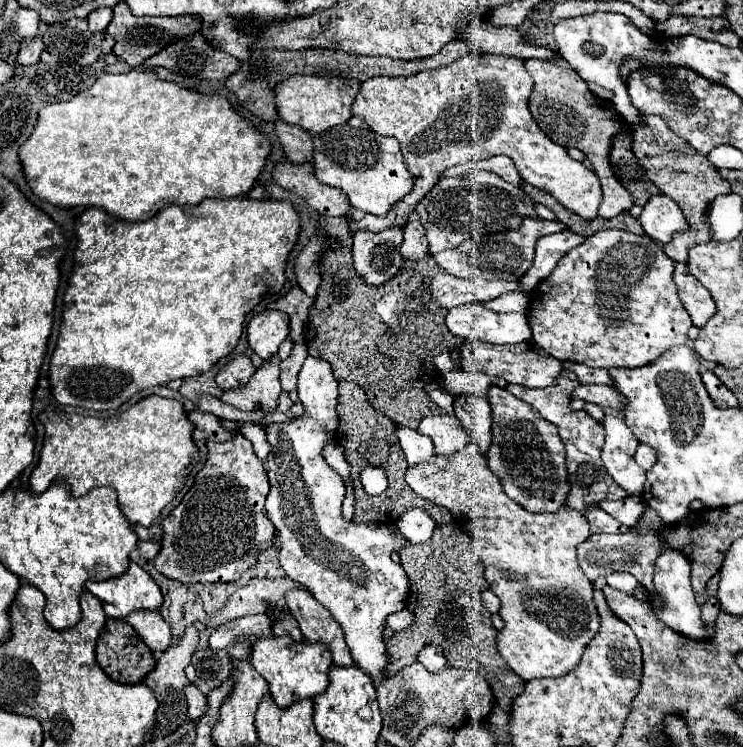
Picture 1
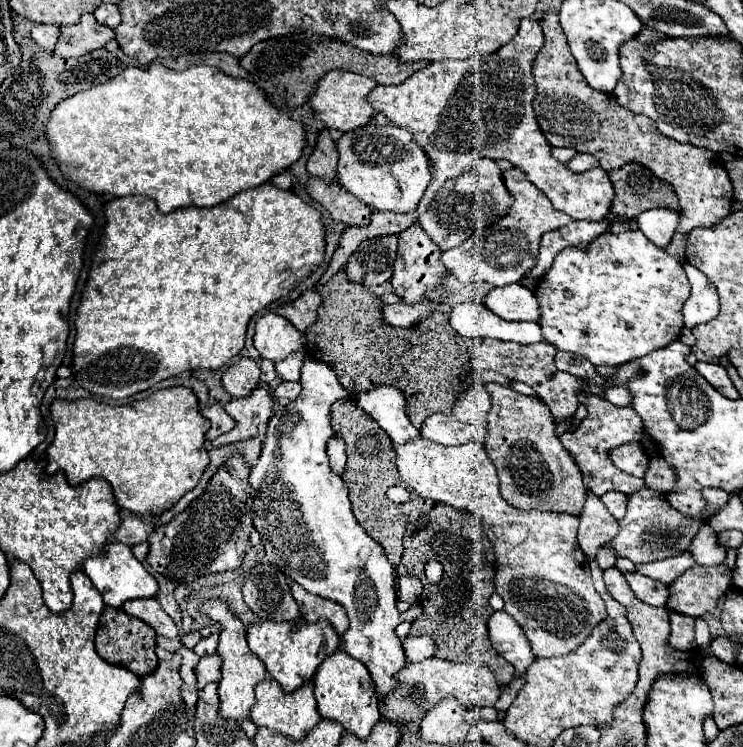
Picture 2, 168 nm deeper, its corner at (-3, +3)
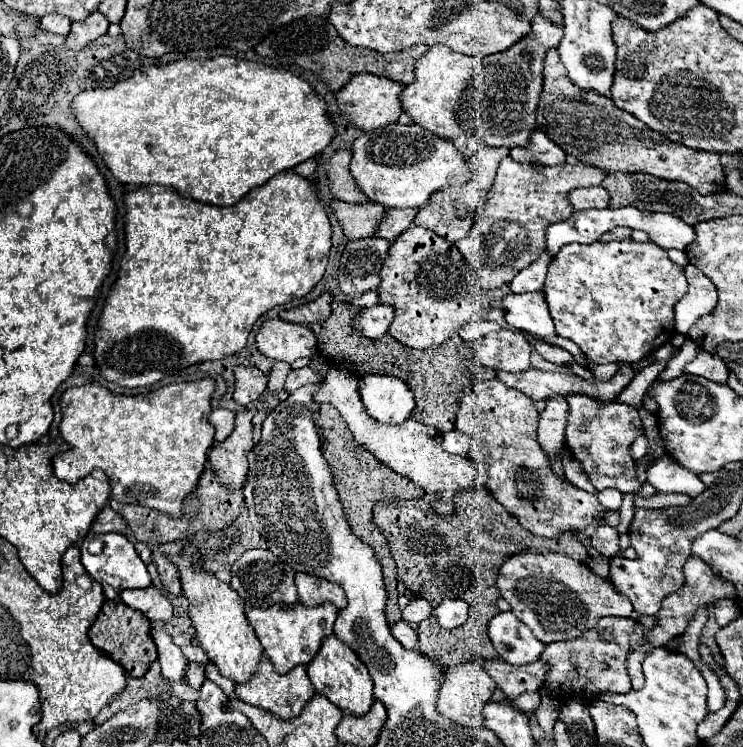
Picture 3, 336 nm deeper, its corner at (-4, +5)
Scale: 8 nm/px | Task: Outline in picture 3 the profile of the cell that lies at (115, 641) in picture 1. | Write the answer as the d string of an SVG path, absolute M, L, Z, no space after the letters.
M106 600L102 604L94 624L88 630L88 638L96 648L100 648L106 656L118 662L134 678L144 676L150 664L156 660L156 646L150 636L150 622L142 612L122 604L120 600Z

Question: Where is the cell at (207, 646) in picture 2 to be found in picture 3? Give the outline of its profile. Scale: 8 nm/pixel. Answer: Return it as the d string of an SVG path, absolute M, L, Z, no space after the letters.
M190 644L184 646L184 656L188 662L198 662L198 664L206 664L208 660L204 660L204 650L198 644Z

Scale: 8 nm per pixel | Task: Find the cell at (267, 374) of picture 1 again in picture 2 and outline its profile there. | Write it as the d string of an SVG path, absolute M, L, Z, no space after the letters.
M257 386L257 390L253 390L253 394L245 398L231 398L231 402L227 402L223 408L229 416L237 420L237 426L231 432L211 440L211 446L225 446L255 436L257 426L269 422L273 414L273 404L275 402L271 398L271 392L263 386Z

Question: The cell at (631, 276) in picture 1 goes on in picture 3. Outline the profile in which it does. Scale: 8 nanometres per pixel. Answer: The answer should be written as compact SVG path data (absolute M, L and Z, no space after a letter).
M632 238L614 242L594 242L588 246L568 244L552 260L544 284L544 294L550 306L550 316L556 334L572 340L582 354L594 364L636 364L652 356L662 344L668 344L676 334L674 306L686 294L688 282L684 270L674 264L666 250L656 244L640 244Z

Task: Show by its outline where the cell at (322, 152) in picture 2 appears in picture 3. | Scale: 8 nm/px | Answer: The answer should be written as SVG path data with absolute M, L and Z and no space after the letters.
M338 150L328 160L326 172L330 178L330 190L338 200L344 200L350 204L364 204L368 202L368 196L358 188L356 180L350 174L350 158L352 154L348 150Z

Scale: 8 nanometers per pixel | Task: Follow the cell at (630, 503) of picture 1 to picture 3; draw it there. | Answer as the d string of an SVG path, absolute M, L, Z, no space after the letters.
M606 488L606 490L600 490L600 492L598 492L598 500L600 500L606 508L618 510L620 504L622 504L622 494L620 494L616 488Z

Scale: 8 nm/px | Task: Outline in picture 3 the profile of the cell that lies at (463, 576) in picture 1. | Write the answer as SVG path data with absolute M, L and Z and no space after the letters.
M474 488L454 494L456 512L452 516L438 516L432 510L432 502L438 498L438 494L424 494L418 500L384 500L374 506L374 524L388 540L390 554L396 562L398 582L402 582L416 596L428 600L430 606L438 606L442 598L456 596L470 608L468 620L454 630L444 630L434 614L420 622L416 630L418 648L424 654L442 660L444 666L456 666L464 658L476 654L496 660L498 654L488 638L488 622L500 612L496 606L496 600L500 598L496 578L504 560L534 548L538 552L558 552L586 562L588 552L572 532L560 534L554 540L532 536L502 508L502 504L492 500L490 494Z

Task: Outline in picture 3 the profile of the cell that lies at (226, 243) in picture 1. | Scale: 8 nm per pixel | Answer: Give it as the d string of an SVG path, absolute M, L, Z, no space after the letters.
M292 170L276 174L264 186L250 190L240 202L236 202L234 206L226 206L226 208L210 206L210 204L204 204L204 202L198 202L192 198L184 198L168 186L142 186L138 190L128 192L124 202L126 202L126 254L120 260L118 280L116 280L114 288L110 290L110 296L104 306L104 366L102 366L102 338L96 338L96 350L94 350L94 358L100 368L100 374L106 380L116 382L120 386L128 386L128 388L150 386L150 384L154 384L182 368L188 368L192 364L206 362L206 360L220 360L228 354L240 352L248 342L248 334L250 334L254 322L262 314L266 314L268 310L272 310L276 306L288 304L294 298L306 296L324 276L330 246L332 246L330 220L326 216L324 204L318 198L314 182L298 176Z

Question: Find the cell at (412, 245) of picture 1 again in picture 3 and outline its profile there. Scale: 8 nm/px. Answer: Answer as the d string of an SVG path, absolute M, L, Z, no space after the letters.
M410 226L392 242L380 278L378 298L396 310L388 334L410 348L424 350L444 344L466 322L482 320L482 314L492 306L478 286L478 272L462 260L458 248L422 226Z

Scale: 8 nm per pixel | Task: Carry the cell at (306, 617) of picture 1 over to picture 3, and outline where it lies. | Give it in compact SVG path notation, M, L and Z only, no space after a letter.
M300 572L296 574L294 582L298 588L298 600L304 606L320 606L324 602L334 602L338 610L342 610L346 606L346 596L344 596L340 584L322 580L318 576L306 576Z

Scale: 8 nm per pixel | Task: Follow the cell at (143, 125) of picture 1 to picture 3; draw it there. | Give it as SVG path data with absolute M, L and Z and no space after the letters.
M216 56L216 58L208 58L208 60L182 58L182 60L170 62L166 66L148 66L144 70L140 70L136 76L132 76L124 82L118 82L112 88L96 88L96 90L80 92L74 98L72 108L74 108L76 120L84 126L88 136L96 142L98 152L104 158L110 172L114 174L114 178L118 178L124 184L138 184L138 186L148 186L148 184L172 186L174 190L178 190L178 194L182 194L186 198L194 198L198 202L206 202L206 204L214 204L214 206L232 206L232 204L236 204L244 194L248 194L256 186L266 184L274 174L278 174L282 170L292 170L300 162L304 162L308 158L314 158L338 134L336 126L332 124L332 120L328 116L326 100L316 94L316 90L310 86L308 80L304 80L304 78L300 78L300 76L288 72L288 70L266 66L262 62L240 60L240 58L234 58L234 56Z

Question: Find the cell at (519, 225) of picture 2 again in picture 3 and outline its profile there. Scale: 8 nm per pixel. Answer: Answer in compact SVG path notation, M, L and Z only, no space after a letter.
M506 156L498 166L492 188L482 198L484 202L476 214L474 226L462 240L456 242L456 248L462 252L462 256L468 260L468 264L478 270L482 288L500 288L502 284L510 284L510 280L522 268L532 264L546 250L546 228L554 222L566 220L574 212L572 204L568 202L568 194L572 190L576 190L578 186L600 186L604 176L606 174L602 170L598 170L594 166L586 166L586 164L566 164L564 162L564 164L556 164L550 168L540 168L534 164L516 162L510 156Z

